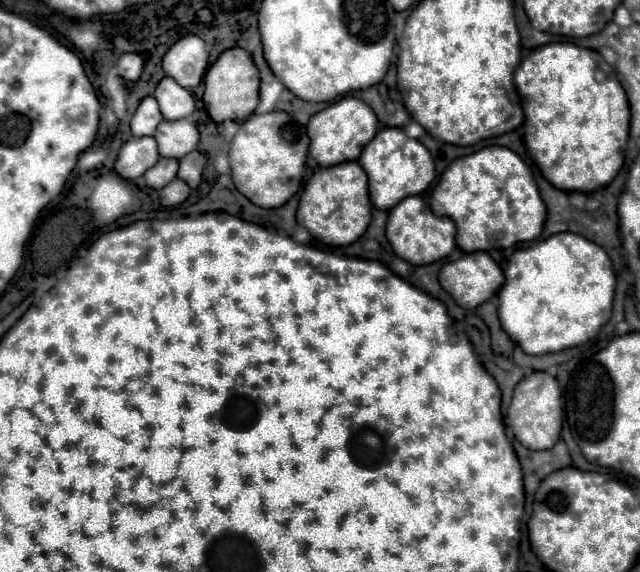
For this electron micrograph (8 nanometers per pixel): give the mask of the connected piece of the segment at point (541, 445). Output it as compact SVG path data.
M530 372L514 388L514 398L508 408L506 424L512 428L516 440L528 450L548 450L560 440L562 406L560 406L558 380L548 372Z

